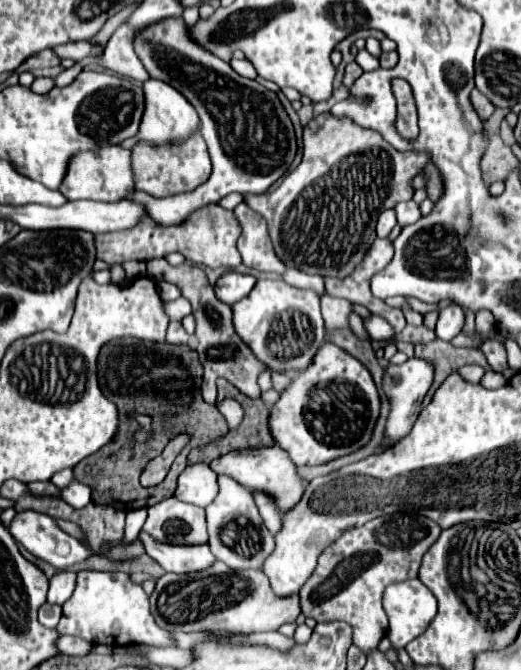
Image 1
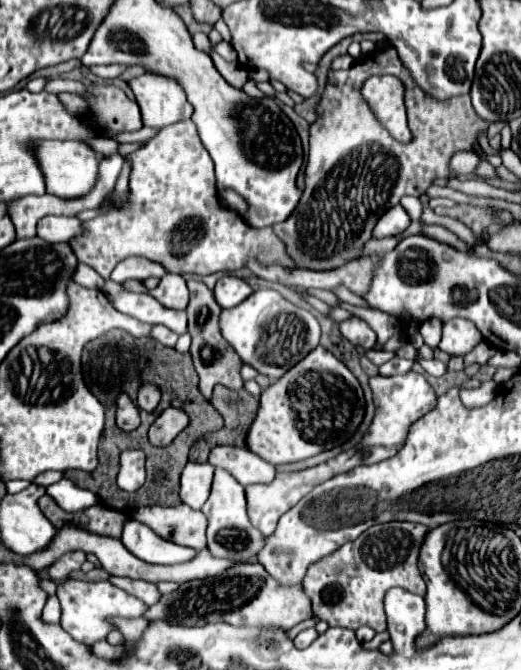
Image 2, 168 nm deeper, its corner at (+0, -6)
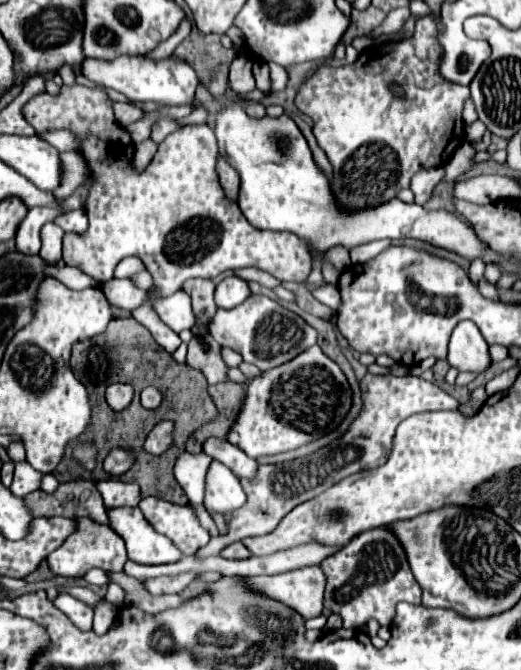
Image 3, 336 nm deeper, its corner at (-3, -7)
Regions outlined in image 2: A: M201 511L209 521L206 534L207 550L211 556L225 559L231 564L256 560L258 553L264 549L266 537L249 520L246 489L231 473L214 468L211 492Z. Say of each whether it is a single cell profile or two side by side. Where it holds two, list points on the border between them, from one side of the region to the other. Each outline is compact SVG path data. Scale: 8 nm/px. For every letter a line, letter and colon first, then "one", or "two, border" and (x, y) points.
A: one

